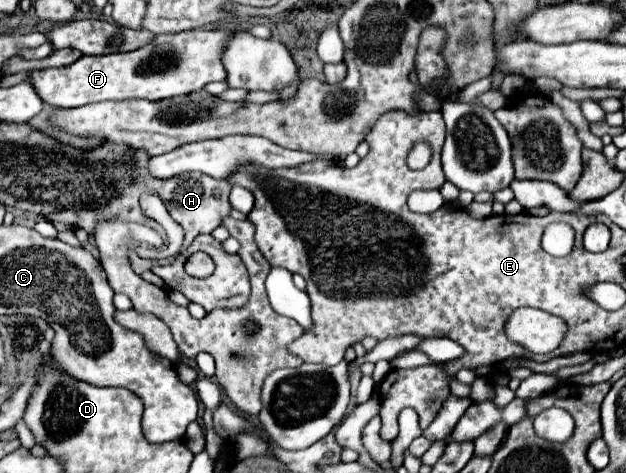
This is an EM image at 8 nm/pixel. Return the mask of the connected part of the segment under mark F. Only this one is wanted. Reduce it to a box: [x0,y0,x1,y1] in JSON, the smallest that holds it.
[28,31,232,107]

